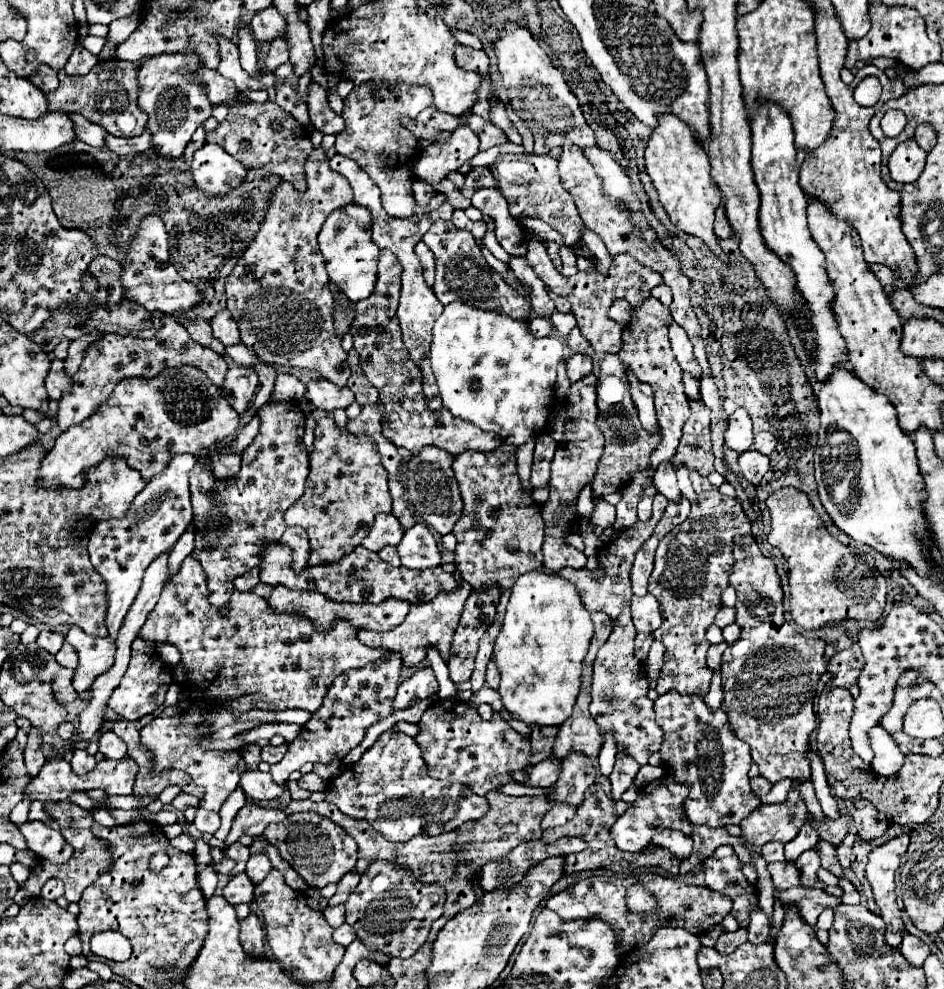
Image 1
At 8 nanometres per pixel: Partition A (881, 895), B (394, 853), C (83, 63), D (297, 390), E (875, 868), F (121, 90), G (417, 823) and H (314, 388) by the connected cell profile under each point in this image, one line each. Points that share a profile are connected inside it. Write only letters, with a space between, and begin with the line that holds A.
A E
B
C
D
F
G
H

